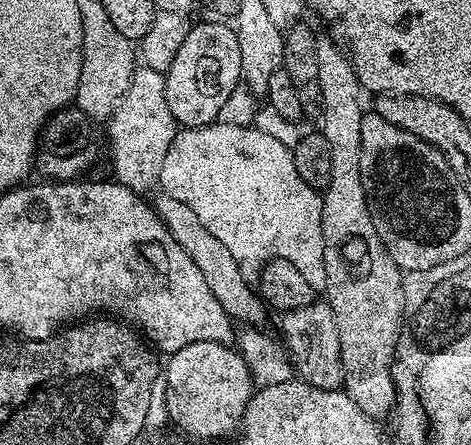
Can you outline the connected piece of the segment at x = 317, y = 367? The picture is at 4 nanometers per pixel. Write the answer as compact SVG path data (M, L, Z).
M317 299L306 307L292 309L283 314L283 344L290 354L295 376L299 380L323 389L341 388L344 372L342 355L338 347L338 327L334 327L334 311L330 311L327 300Z

